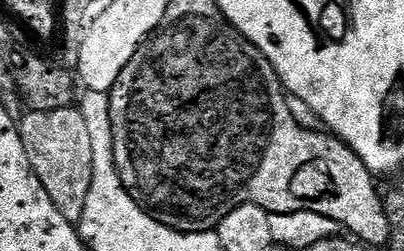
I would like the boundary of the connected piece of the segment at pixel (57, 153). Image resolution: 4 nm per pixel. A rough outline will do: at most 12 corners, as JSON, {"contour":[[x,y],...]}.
{"contour":[[72,106],[18,126],[53,206],[77,222],[93,182],[93,141]]}

